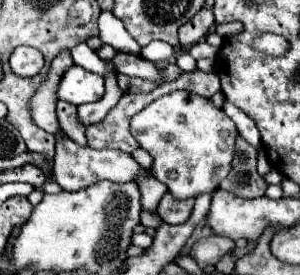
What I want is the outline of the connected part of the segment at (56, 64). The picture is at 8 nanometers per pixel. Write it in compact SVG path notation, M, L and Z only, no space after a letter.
M68 50L60 52L50 64L46 80L40 84L40 88L36 90L36 94L30 100L30 116L32 116L34 124L38 128L42 128L44 132L52 134L52 136L58 136L58 132L60 132L60 124L58 124L58 118L56 118L58 84L62 80L62 74L70 66L72 66L70 52Z

